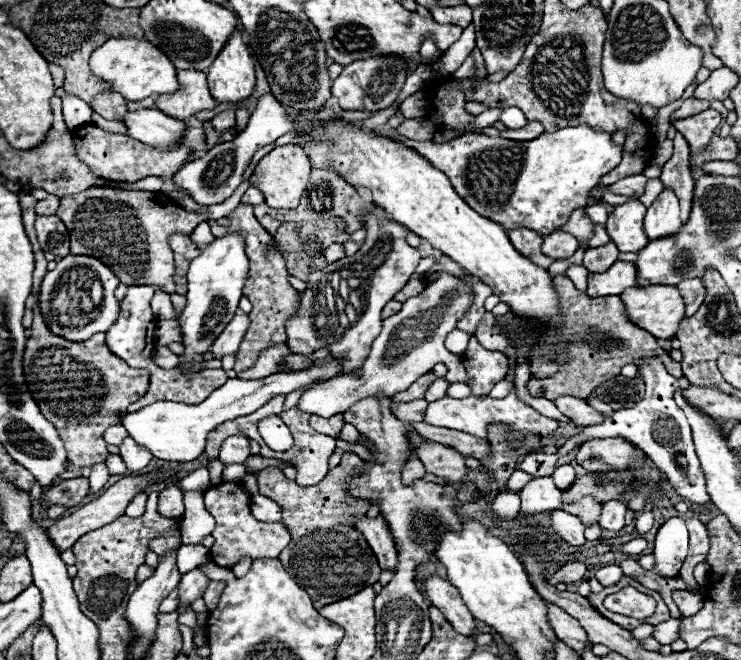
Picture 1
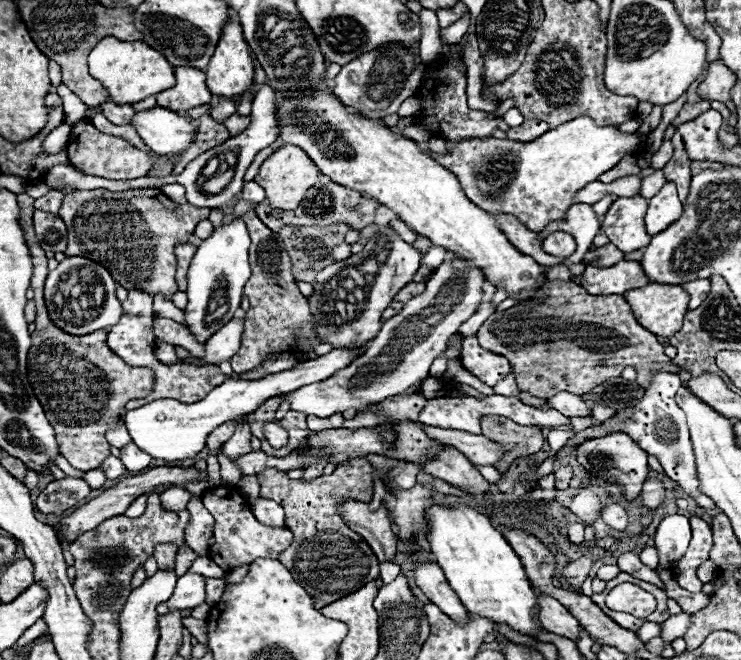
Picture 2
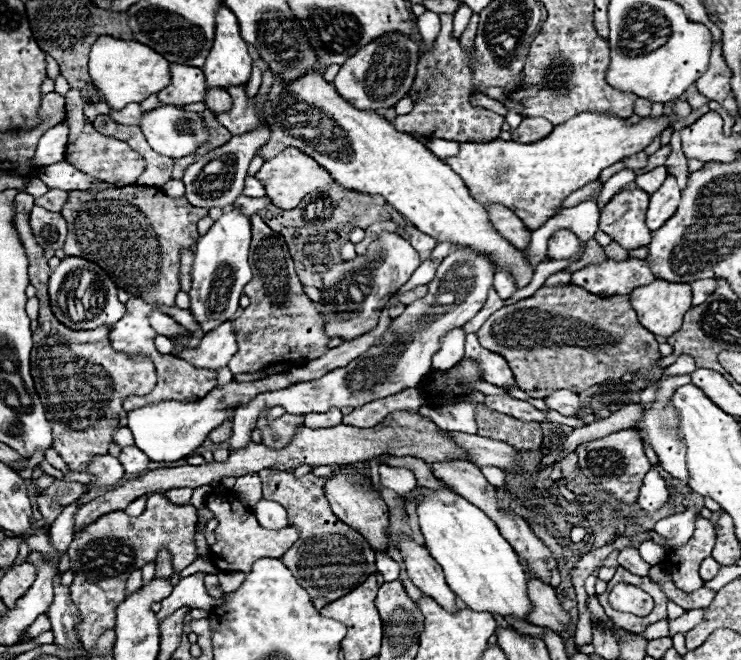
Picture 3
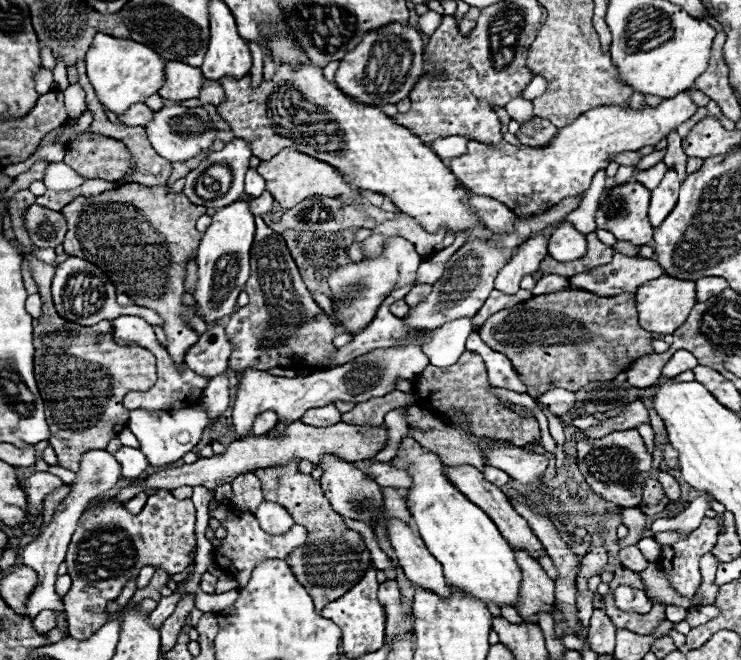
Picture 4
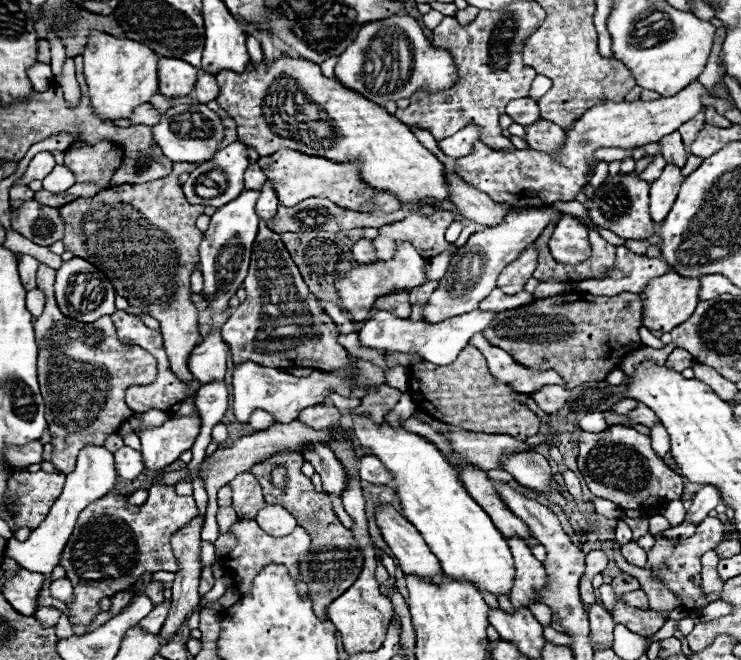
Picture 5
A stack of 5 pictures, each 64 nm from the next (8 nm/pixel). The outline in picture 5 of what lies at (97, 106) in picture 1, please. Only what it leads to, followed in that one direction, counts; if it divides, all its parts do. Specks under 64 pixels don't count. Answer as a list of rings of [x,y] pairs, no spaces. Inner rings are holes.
[[[146,102],[144,106],[138,106],[132,116],[128,118],[130,124],[146,124],[146,126],[156,126],[160,122],[160,112],[150,104]]]

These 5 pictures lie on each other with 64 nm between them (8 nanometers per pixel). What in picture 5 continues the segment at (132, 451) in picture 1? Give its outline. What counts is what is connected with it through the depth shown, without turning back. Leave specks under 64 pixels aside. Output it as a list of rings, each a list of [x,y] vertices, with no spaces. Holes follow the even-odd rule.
[[[128,446],[114,452],[114,464],[116,464],[118,478],[122,478],[122,480],[134,480],[144,470],[140,452],[136,452],[134,448],[128,448]]]

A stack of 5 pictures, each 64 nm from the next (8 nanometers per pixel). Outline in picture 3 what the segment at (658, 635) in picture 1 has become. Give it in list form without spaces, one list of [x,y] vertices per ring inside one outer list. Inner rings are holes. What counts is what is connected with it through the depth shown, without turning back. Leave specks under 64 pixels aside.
[[[688,610],[676,620],[668,620],[670,622],[670,636],[686,634],[688,630],[692,630],[692,626],[698,626],[704,620],[704,614],[706,614],[706,610]]]

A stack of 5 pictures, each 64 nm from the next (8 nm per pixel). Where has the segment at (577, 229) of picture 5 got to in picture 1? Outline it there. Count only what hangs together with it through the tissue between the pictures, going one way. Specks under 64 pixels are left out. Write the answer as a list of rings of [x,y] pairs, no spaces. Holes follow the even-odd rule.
[[[556,230],[554,234],[548,234],[544,238],[542,250],[550,258],[570,258],[578,250],[578,242],[576,242],[576,238],[572,234]]]

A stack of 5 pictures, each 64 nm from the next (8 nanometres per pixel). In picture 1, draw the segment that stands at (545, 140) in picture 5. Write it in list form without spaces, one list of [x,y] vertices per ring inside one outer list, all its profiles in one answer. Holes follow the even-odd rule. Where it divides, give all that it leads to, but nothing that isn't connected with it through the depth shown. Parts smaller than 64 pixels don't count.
[[[528,122],[524,128],[518,128],[518,130],[506,128],[500,132],[500,136],[508,138],[508,140],[534,140],[542,132],[544,132],[544,126],[540,122]]]

